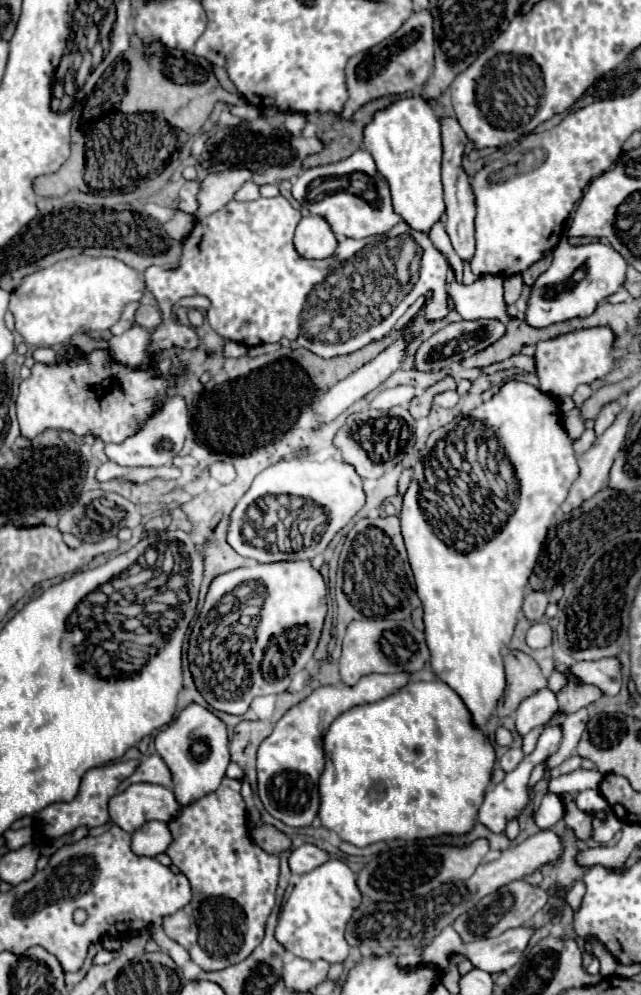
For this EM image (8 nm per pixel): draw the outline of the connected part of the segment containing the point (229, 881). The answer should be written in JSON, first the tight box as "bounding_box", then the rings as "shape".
{"bounding_box":[162,778,280,972],"shape":[[[224,778],[218,790],[206,794],[204,798],[200,798],[200,802],[184,806],[178,818],[168,824],[174,840],[166,854],[172,858],[172,864],[178,866],[178,870],[190,880],[192,902],[178,910],[174,916],[164,918],[162,928],[166,936],[178,942],[206,972],[224,970],[252,954],[252,950],[264,938],[264,924],[274,908],[276,898],[280,860],[276,854],[268,854],[254,846],[246,826],[246,804],[240,796],[240,788],[242,780]]]}

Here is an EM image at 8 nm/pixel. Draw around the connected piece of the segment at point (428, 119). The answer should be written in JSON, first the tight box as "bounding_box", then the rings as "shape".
{"bounding_box":[364,96,446,234],"shape":[[[414,96],[398,100],[390,108],[376,112],[374,120],[364,128],[364,148],[372,154],[378,172],[388,180],[396,214],[412,230],[428,234],[446,210],[440,180],[442,138],[434,108]]]}

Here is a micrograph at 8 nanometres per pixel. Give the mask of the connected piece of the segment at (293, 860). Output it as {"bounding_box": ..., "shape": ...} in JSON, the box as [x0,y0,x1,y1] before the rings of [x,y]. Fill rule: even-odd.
{"bounding_box":[288,844,330,874],"shape":[[[302,844],[300,848],[296,848],[296,850],[290,852],[288,866],[290,866],[290,870],[294,874],[306,874],[306,872],[314,870],[316,866],[324,864],[328,858],[330,856],[324,850],[320,850],[318,846],[314,846],[314,844]]]}

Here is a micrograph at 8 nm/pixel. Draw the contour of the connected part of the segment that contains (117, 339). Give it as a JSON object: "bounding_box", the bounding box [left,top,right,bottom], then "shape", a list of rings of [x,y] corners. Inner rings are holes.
{"bounding_box":[108,326,150,368],"shape":[[[134,326],[128,332],[110,338],[108,344],[110,344],[110,354],[126,366],[138,368],[148,362],[148,354],[150,354],[148,334],[140,326]]]}

